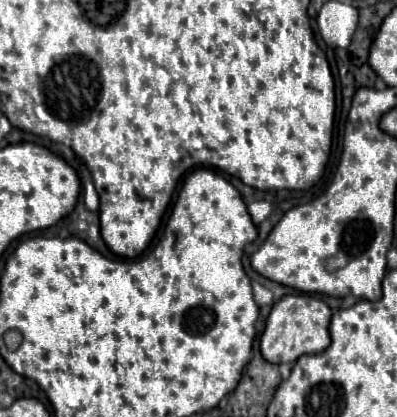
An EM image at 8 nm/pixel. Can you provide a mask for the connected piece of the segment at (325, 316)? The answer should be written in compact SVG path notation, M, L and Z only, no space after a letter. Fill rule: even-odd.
M305 293L285 295L271 309L265 331L261 335L261 353L269 363L293 363L305 353L321 353L327 349L327 345L331 345L329 323L331 309L325 301Z

